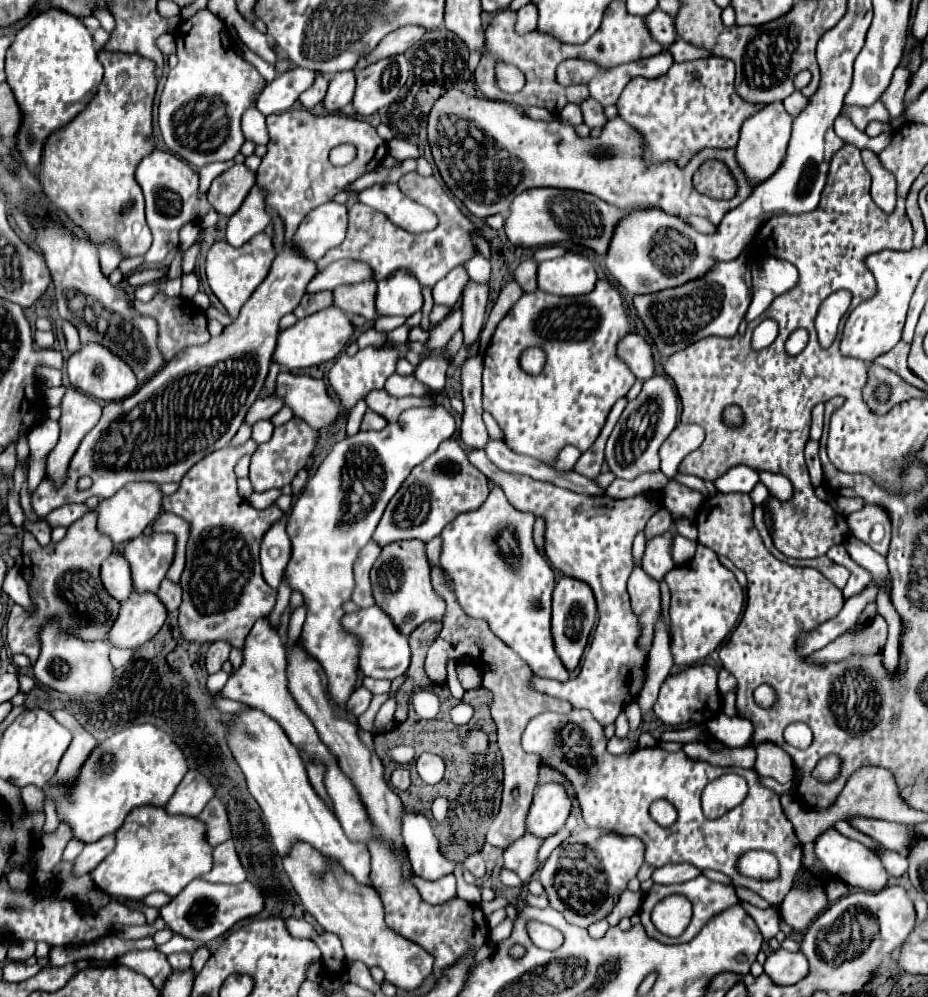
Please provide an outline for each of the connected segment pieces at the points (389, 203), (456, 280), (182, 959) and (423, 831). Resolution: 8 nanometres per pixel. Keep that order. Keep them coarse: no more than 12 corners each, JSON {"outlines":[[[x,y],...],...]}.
{"outlines":[[[373,185],[359,201],[391,223],[419,233],[435,215],[403,195],[397,185]],[[463,267],[449,271],[433,287],[437,305],[453,307],[467,281]],[[173,953],[167,956],[176,971],[191,968],[191,954]],[[419,811],[401,813],[411,867],[423,879],[453,871]]]}

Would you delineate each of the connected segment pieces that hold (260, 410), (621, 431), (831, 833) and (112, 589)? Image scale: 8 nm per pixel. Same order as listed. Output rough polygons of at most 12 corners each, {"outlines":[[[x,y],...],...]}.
{"outlines":[[[257,399],[245,417],[247,425],[271,419],[283,407],[281,399]],[[669,375],[631,399],[607,439],[619,479],[659,471],[679,417]],[[834,827],[815,841],[823,865],[848,887],[877,892],[881,859]],[[113,553],[101,565],[101,581],[117,601],[133,593],[129,563]]]}

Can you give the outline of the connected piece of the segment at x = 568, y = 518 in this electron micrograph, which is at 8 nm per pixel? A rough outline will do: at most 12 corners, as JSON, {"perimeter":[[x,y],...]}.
{"perimeter":[[467,457],[545,517],[551,565],[589,583],[579,675],[531,687],[613,723],[645,679],[627,581],[659,493],[589,497]]}

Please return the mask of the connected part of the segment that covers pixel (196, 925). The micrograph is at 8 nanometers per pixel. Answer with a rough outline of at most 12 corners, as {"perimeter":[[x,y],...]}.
{"perimeter":[[191,881],[159,911],[175,933],[213,941],[265,909],[253,883]]}

